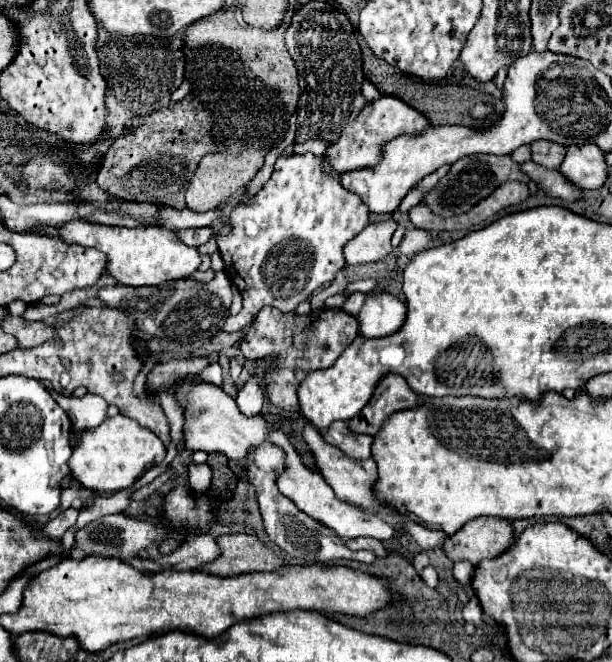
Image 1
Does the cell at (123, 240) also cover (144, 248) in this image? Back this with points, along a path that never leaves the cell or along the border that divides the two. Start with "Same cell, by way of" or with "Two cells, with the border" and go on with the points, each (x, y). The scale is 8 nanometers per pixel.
Same cell, by way of (132, 247)

